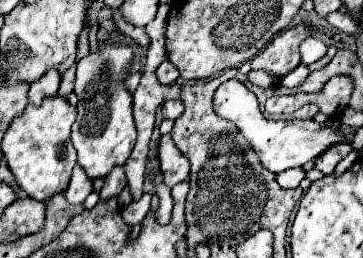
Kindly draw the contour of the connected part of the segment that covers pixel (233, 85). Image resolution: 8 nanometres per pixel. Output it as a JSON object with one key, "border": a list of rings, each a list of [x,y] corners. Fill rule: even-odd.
{"border":[[[230,79],[218,87],[214,94],[213,109],[220,117],[232,121],[239,132],[252,143],[254,151],[258,153],[262,165],[272,171],[280,173],[290,167],[302,167],[308,161],[316,159],[320,153],[328,151],[332,145],[344,143],[346,135],[326,123],[308,121],[270,121],[258,109],[258,99],[236,79]]]}

